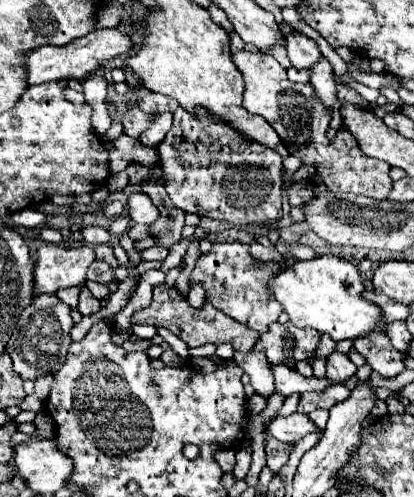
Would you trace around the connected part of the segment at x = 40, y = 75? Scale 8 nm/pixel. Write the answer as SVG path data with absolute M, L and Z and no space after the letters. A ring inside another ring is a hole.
M97 29L81 39L71 41L65 47L37 47L23 53L25 59L25 79L29 85L51 83L59 79L85 79L89 77L103 61L109 61L117 55L125 55L131 49L129 37L119 29Z

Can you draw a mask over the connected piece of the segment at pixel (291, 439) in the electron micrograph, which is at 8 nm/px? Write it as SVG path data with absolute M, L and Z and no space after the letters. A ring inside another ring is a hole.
M291 413L289 417L273 417L269 425L269 435L287 445L297 445L309 433L321 433L321 429L305 413Z

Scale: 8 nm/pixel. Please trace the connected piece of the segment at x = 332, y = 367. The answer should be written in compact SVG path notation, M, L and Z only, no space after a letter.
M331 353L327 357L327 379L333 383L345 383L357 373L357 367L351 363L351 359L343 353Z

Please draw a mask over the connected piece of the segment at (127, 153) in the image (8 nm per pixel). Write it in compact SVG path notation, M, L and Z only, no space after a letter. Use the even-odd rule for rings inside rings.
M125 133L119 139L107 139L105 135L99 135L99 139L103 141L103 145L107 145L111 174L123 171L129 161L135 161L147 169L159 165L159 155L155 147L147 147Z

